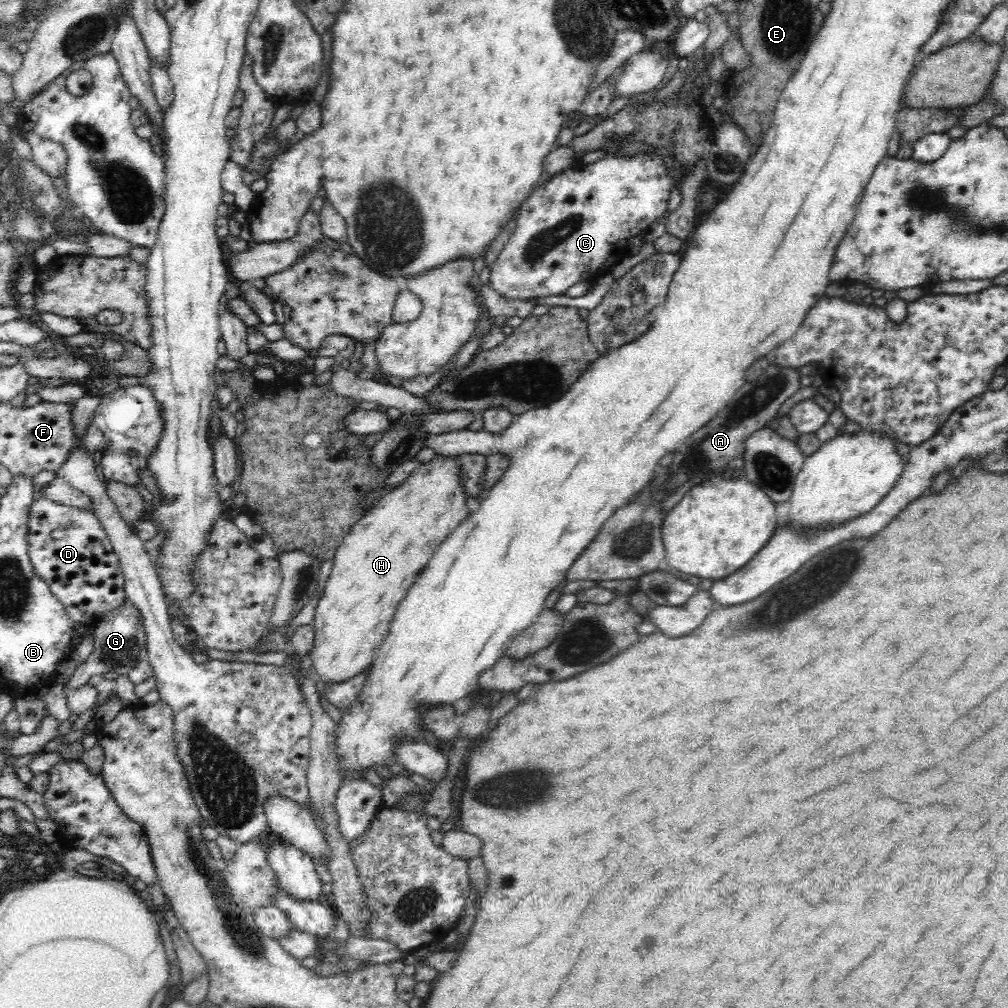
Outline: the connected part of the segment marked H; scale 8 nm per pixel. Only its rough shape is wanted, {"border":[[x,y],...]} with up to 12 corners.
{"border":[[434,455],[351,526],[312,623],[322,682],[371,666],[470,514]]}

